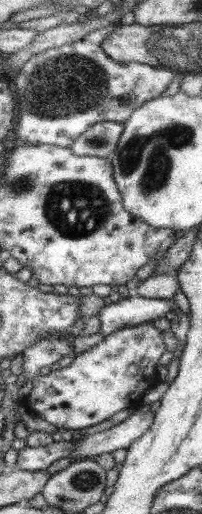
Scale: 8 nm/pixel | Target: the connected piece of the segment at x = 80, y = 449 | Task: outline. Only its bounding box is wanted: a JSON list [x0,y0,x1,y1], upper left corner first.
[68,411,155,460]

